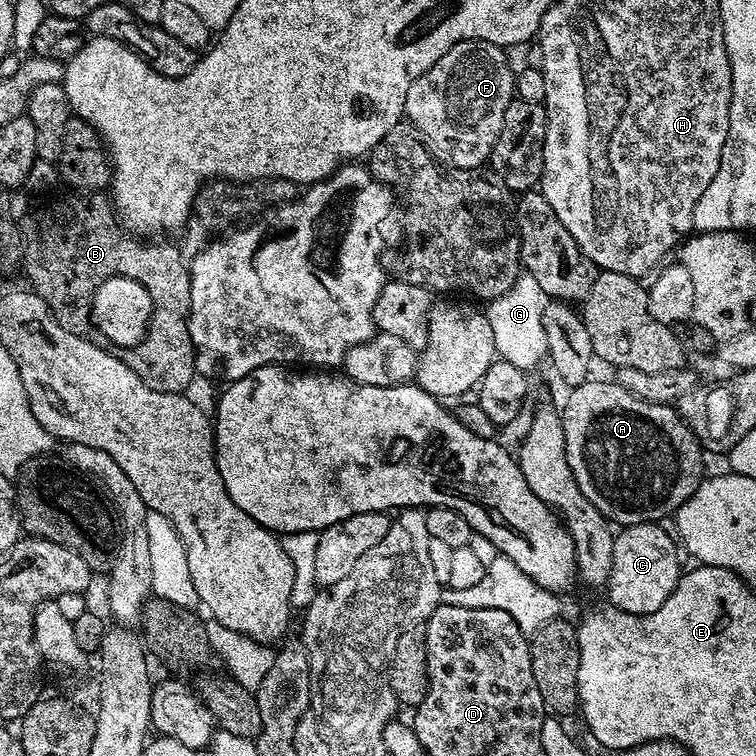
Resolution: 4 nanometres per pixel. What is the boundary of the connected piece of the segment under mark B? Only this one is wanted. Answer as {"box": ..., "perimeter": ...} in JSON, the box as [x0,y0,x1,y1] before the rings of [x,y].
{"box":[22,192,197,394],"perimeter":[[[76,192],[68,194],[65,200],[56,200],[53,204],[48,204],[45,208],[36,208],[28,217],[23,217],[22,231],[24,234],[24,262],[22,272],[28,275],[31,291],[36,292],[42,298],[42,302],[48,304],[48,309],[51,310],[53,318],[64,327],[70,330],[70,334],[78,334],[79,336],[87,336],[94,343],[103,345],[105,338],[99,330],[93,327],[92,323],[92,299],[95,296],[95,291],[98,290],[101,283],[111,276],[125,276],[126,278],[136,279],[149,291],[150,298],[153,300],[153,312],[150,330],[145,334],[144,340],[138,342],[132,348],[115,349],[115,356],[119,358],[126,366],[130,366],[130,370],[134,370],[134,374],[138,374],[138,378],[142,378],[142,382],[146,382],[146,386],[150,386],[159,392],[179,392],[181,394],[189,391],[188,387],[192,384],[192,379],[197,379],[196,371],[196,351],[194,350],[194,342],[190,338],[190,330],[188,329],[188,311],[190,310],[190,278],[192,277],[189,265],[186,263],[186,256],[179,252],[172,244],[167,244],[167,239],[164,238],[141,238],[122,227],[121,221],[118,219],[118,213],[109,197],[104,192]]]}

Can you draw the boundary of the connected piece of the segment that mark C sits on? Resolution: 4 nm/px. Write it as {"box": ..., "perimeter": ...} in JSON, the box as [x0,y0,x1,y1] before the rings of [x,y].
{"box":[606,522,682,616],"perimeter":[[[656,522],[630,524],[615,533],[614,566],[610,566],[610,578],[606,585],[607,603],[611,607],[626,614],[649,616],[662,606],[662,602],[666,602],[666,598],[670,598],[682,575],[681,553],[673,533],[660,527],[664,526]]]}

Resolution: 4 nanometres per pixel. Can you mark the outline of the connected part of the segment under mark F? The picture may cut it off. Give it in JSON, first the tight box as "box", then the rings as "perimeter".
{"box":[404,42,516,168],"perimeter":[[[458,42],[410,86],[404,116],[420,131],[437,160],[454,168],[479,168],[491,161],[498,134],[502,134],[506,106],[510,106],[516,91],[508,55],[490,42]]]}

